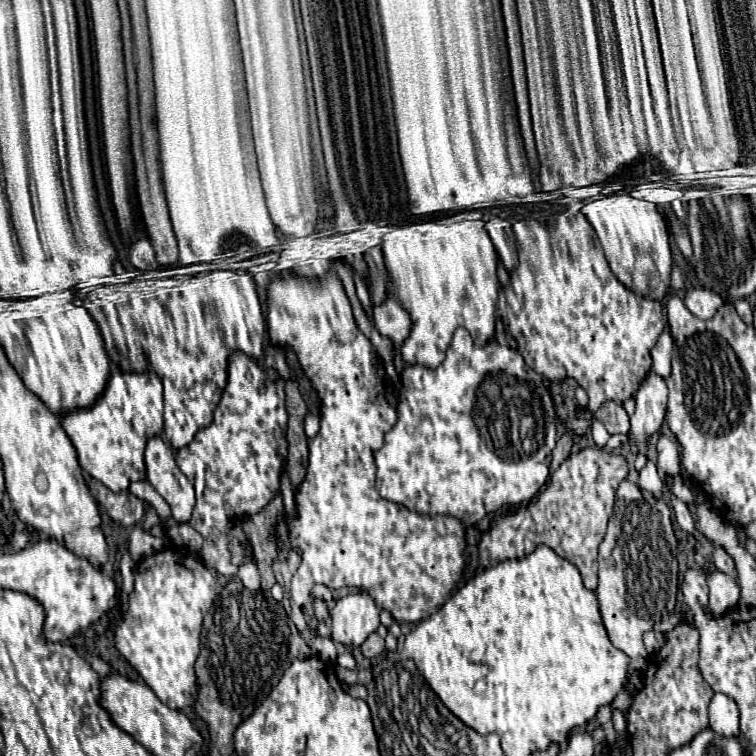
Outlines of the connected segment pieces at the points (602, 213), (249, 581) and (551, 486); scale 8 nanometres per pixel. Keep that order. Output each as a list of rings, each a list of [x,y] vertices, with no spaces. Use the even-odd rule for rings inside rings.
[[[646,184],[639,185],[630,192],[630,195],[609,195],[609,197],[601,197],[597,201],[591,201],[587,205],[583,205],[581,213],[587,217],[587,221],[593,225],[601,247],[605,251],[605,259],[611,267],[611,271],[615,273],[615,277],[631,291],[635,291],[637,295],[661,301],[667,295],[669,289],[669,273],[671,273],[671,251],[669,251],[669,233],[667,233],[667,225],[663,215],[657,211],[659,203],[671,203],[676,199],[676,192],[667,188],[650,188]],[[637,198],[637,199],[633,199]],[[639,199],[646,201],[639,201]],[[637,251],[647,251],[659,271],[659,279],[661,283],[653,289],[653,291],[639,291],[633,283],[633,265],[635,265],[635,255]]]
[[[251,547],[245,549],[247,551],[247,557],[251,563],[245,563],[245,565],[239,565],[239,579],[243,581],[243,585],[251,591],[257,591],[259,589],[259,581],[261,581],[261,575],[259,575],[259,569],[257,569],[257,563],[255,563],[255,557],[253,557],[253,551]]]
[[[585,447],[577,453],[571,453],[559,465],[559,469],[555,469],[551,473],[547,487],[537,495],[535,501],[531,501],[527,507],[523,507],[519,511],[511,511],[511,513],[505,513],[505,515],[497,517],[497,521],[493,521],[491,527],[481,533],[481,539],[477,543],[479,565],[481,567],[495,567],[501,561],[521,559],[529,553],[533,553],[537,545],[547,545],[557,555],[571,561],[579,569],[585,587],[595,591],[597,589],[597,547],[603,541],[607,521],[609,521],[611,511],[613,511],[615,491],[617,491],[619,483],[627,477],[627,473],[629,473],[627,461],[619,453],[607,453],[599,447]]]

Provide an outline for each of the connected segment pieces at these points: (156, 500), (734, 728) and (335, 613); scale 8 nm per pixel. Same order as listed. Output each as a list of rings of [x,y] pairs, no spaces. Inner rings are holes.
[[[143,479],[143,481],[133,481],[133,483],[129,485],[129,491],[135,493],[137,497],[141,497],[143,501],[147,501],[149,505],[153,505],[155,511],[159,513],[159,517],[161,517],[163,521],[169,519],[169,515],[171,515],[169,505],[167,505],[165,499],[163,499],[155,489],[153,489],[153,485],[151,485],[147,479]]]
[[[715,693],[709,705],[709,727],[721,737],[735,737],[739,733],[739,709],[733,699]]]
[[[351,593],[331,609],[331,639],[347,647],[359,647],[379,627],[379,609],[367,593]]]

